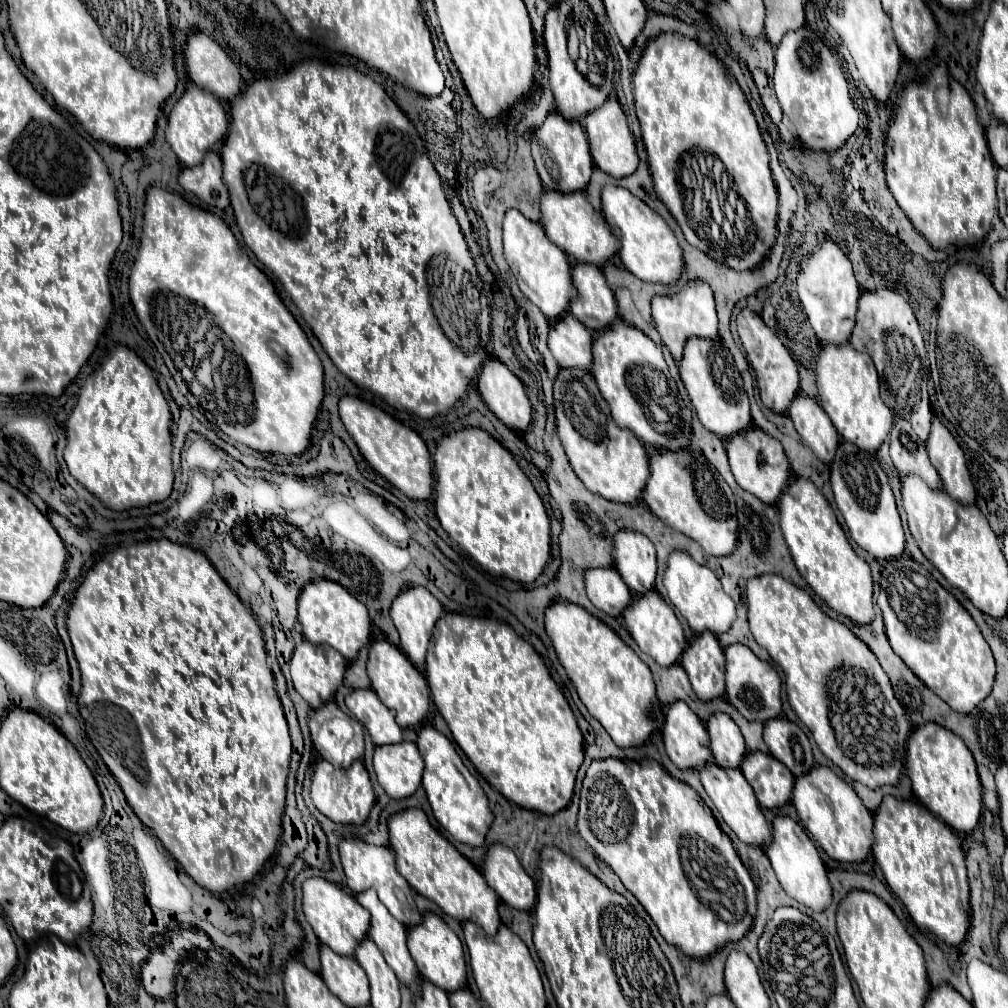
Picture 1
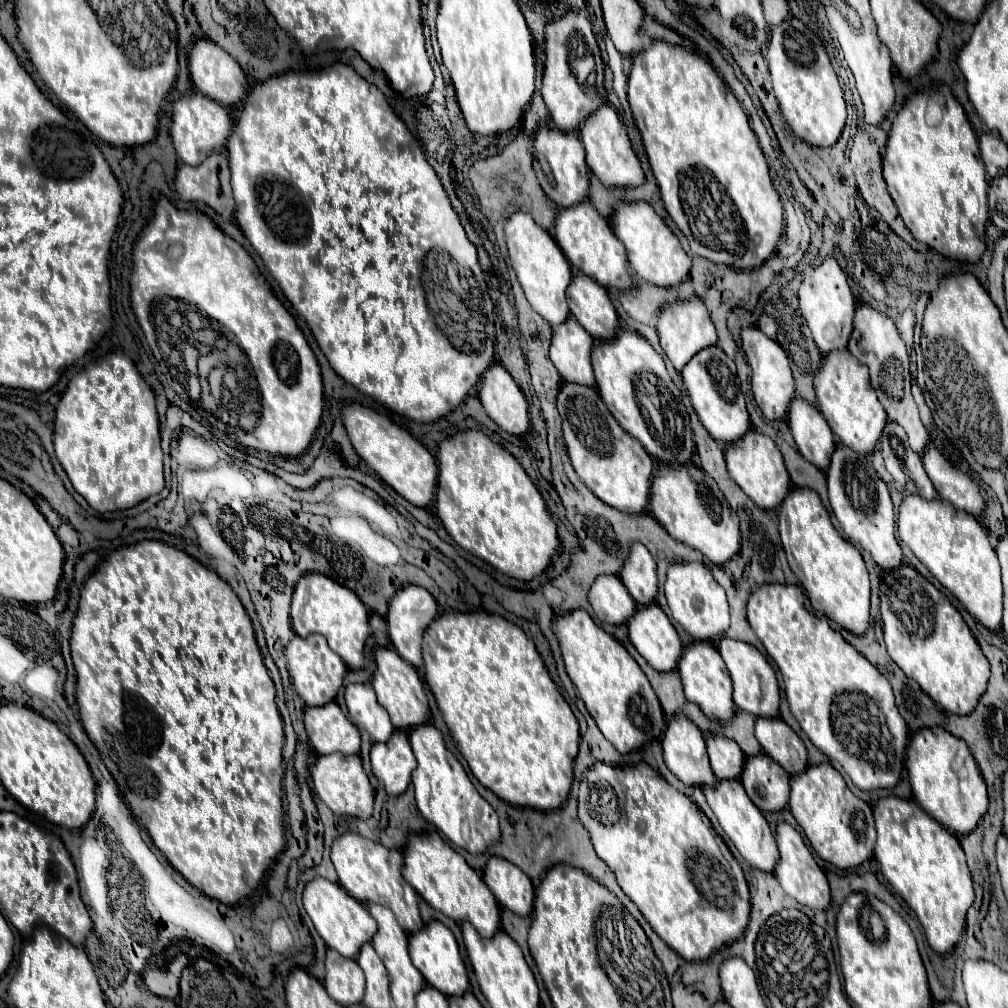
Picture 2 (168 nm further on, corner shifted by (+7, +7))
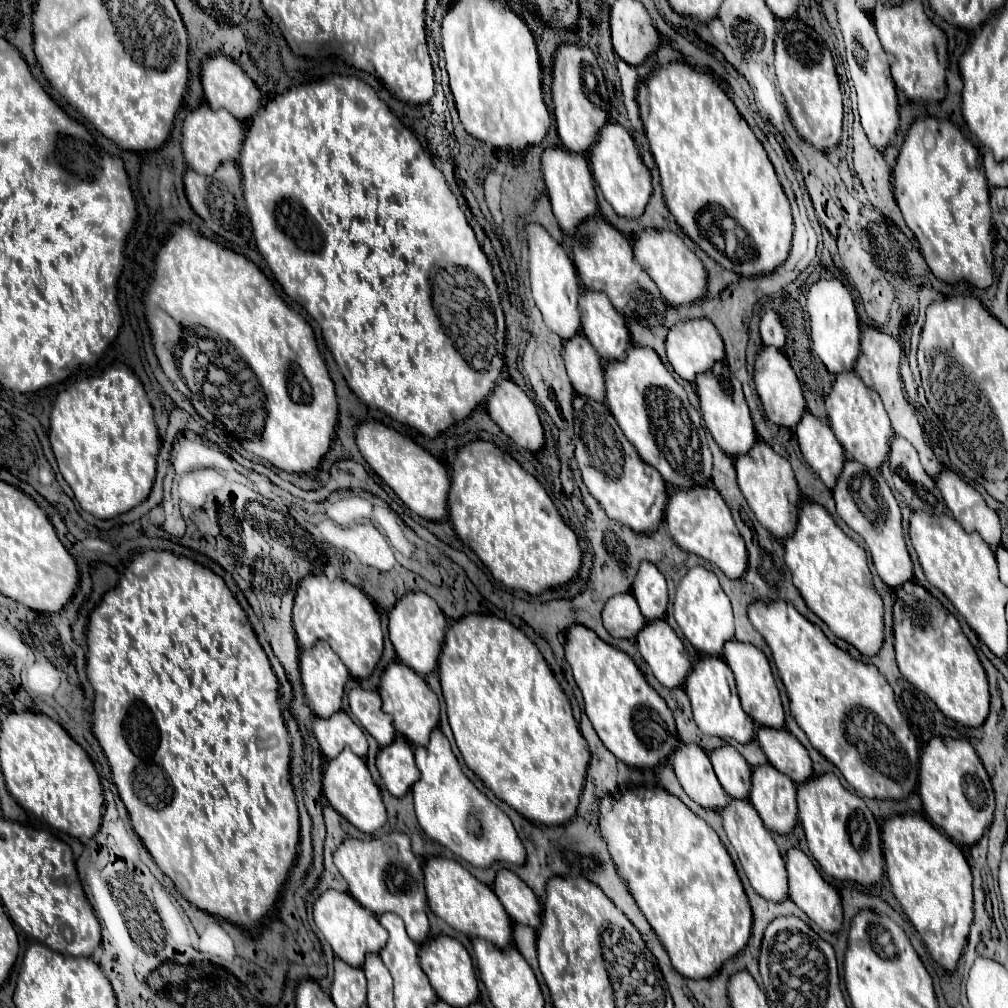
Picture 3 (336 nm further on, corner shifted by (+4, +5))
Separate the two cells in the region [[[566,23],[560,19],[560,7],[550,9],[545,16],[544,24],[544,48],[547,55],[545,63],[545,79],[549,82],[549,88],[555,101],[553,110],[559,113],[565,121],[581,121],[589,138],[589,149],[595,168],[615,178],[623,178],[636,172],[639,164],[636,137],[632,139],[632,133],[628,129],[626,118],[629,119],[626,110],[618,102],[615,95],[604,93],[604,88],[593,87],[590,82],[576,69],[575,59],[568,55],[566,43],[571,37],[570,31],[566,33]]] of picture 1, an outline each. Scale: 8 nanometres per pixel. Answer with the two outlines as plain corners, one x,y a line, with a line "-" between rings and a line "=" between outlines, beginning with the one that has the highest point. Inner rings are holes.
560,7
558,9
550,9
545,16
544,24
544,48
547,55
547,62
545,63
545,79
549,82
549,88
553,94
553,101
555,101
553,110
559,113
565,121
581,121
584,116
589,116
589,113
594,112
594,109
601,108
602,104
610,98
611,93
604,93
604,88
593,87
590,82
576,69
575,59
568,55
566,43
571,37
570,31
566,33
566,23
560,19
=
610,95
601,105
601,108
594,109
589,116
584,116
582,126
589,138
589,149
595,168
615,178
623,178
636,172
639,164
636,137
632,139
632,133
628,129
626,118
629,119
626,110
618,102
615,95

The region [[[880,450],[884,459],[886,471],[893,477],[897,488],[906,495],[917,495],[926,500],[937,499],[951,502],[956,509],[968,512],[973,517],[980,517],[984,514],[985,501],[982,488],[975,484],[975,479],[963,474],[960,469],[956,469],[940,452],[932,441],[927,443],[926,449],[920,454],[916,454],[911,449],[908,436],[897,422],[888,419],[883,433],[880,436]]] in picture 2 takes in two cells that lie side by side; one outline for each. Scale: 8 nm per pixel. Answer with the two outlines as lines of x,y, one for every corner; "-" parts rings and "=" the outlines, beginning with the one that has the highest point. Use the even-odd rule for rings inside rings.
888,419
879,445
886,471
903,494
917,495
926,500
937,499
938,493
924,470
921,456
911,449
902,426
=
932,441
927,443
920,456
924,470
941,500
951,502
956,509
968,512
976,518
984,514
986,507
982,488
979,492
979,486
971,482
975,479
956,469

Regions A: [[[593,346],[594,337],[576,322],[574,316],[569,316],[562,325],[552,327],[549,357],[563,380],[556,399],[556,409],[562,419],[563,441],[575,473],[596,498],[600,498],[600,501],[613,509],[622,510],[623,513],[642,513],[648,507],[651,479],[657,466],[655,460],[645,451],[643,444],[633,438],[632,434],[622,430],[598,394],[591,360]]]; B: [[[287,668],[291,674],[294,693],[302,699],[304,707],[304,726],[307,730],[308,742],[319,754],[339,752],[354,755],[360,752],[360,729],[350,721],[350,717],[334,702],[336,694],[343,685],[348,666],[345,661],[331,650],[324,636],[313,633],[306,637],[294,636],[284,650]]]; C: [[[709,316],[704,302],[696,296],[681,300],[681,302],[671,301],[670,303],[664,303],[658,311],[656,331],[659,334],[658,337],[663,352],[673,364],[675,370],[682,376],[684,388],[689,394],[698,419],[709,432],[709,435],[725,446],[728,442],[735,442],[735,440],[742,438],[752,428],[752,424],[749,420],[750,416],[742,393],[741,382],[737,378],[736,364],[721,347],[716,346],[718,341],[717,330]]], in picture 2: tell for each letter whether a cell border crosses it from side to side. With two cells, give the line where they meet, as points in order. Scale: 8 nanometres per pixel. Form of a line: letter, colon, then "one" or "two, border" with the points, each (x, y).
A: two, border (563, 381), (576, 381), (595, 387)
B: two, border (333, 701), (328, 701), (322, 705), (305, 706)
C: two, border (715, 345), (711, 344), (701, 349), (680, 372)

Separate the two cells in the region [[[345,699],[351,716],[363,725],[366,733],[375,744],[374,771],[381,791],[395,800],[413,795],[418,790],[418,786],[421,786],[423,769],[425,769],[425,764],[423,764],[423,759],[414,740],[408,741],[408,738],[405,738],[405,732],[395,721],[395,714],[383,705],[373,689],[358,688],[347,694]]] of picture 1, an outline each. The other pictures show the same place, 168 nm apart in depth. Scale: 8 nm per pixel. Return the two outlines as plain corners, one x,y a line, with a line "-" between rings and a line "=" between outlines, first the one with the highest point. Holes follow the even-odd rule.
371,688
356,689
345,696
351,716
363,725
375,746
401,743
405,732
=
404,738
394,745
375,746
374,771
381,791
391,799
405,799
421,786
423,759
414,740

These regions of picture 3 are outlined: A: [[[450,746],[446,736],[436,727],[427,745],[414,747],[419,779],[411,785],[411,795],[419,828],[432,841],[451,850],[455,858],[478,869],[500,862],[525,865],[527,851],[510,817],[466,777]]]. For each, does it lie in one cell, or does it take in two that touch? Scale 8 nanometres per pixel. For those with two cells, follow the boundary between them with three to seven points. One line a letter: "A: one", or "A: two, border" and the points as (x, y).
A: one

